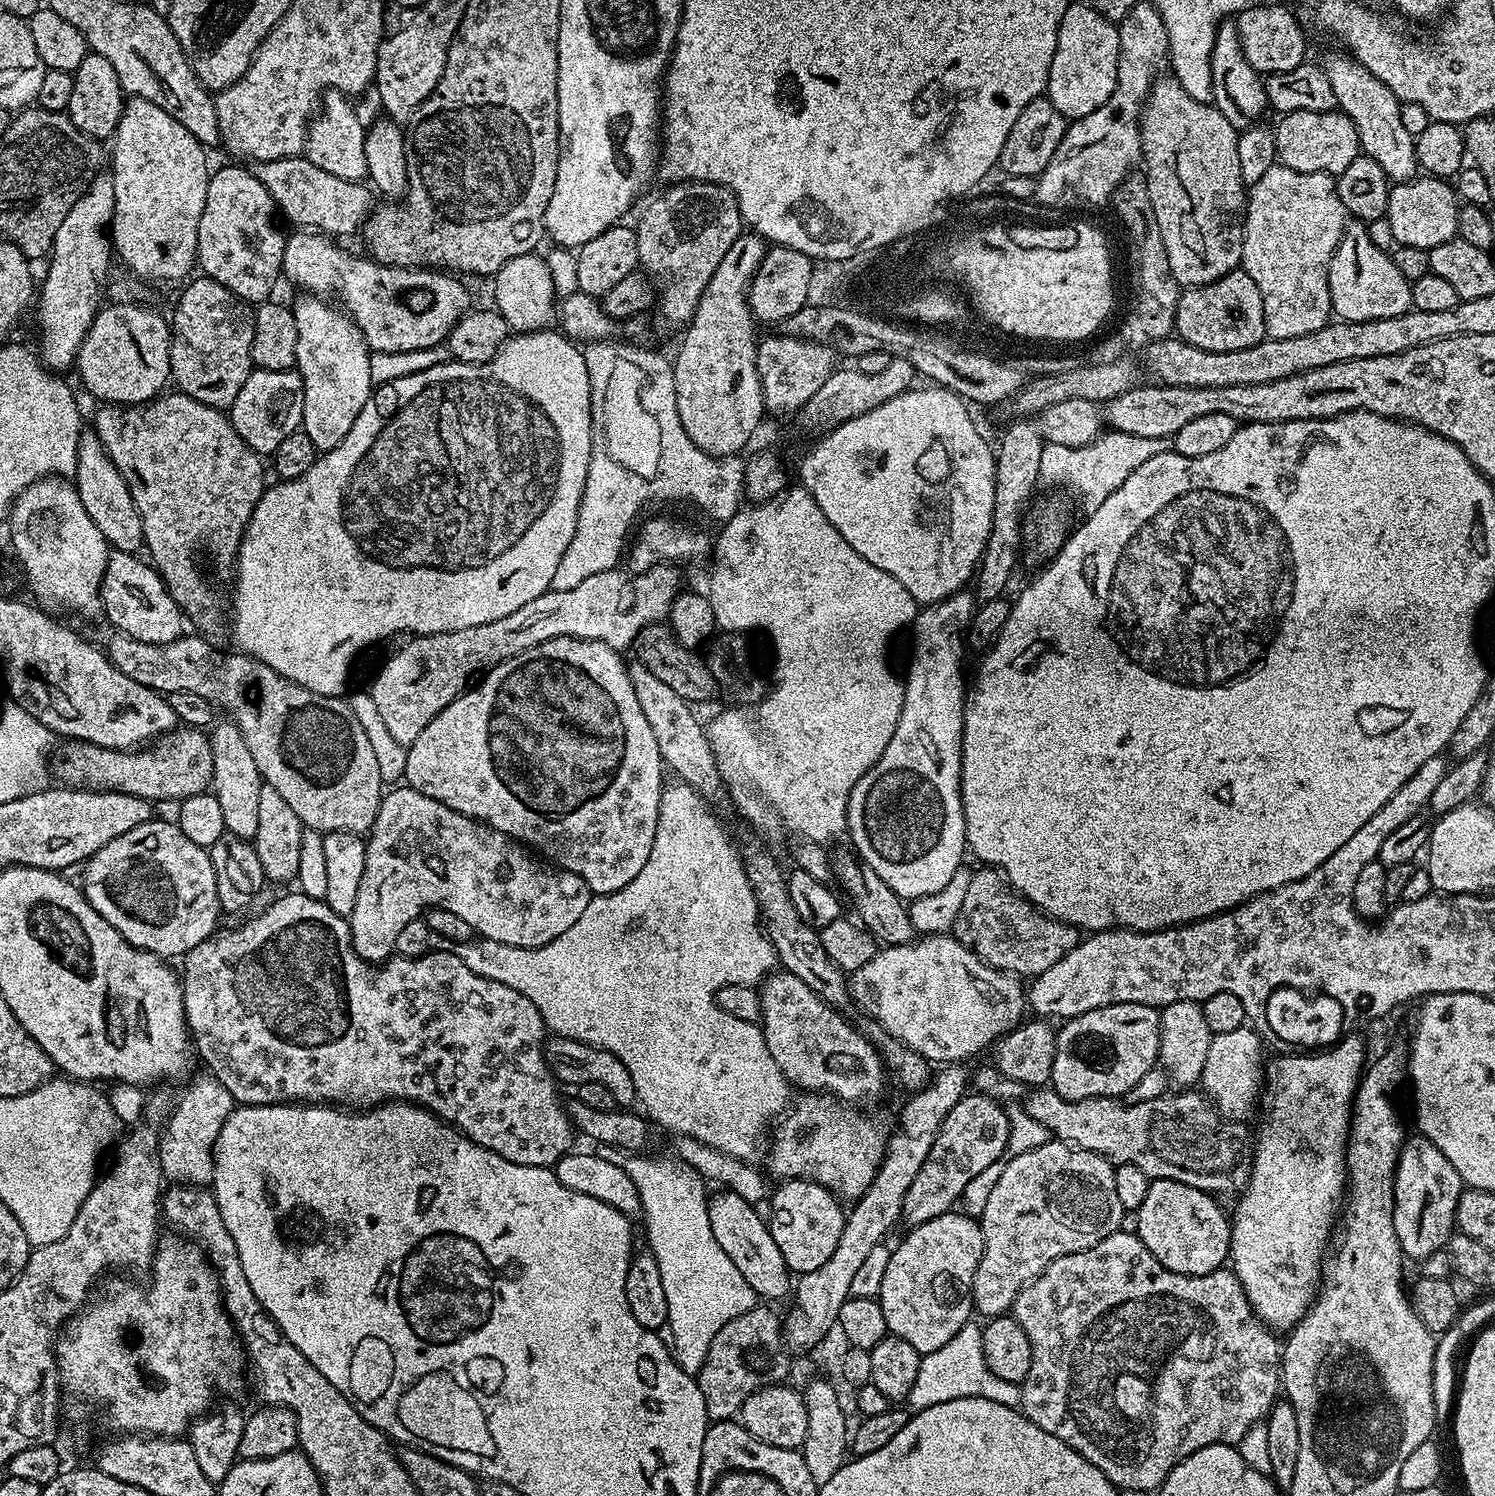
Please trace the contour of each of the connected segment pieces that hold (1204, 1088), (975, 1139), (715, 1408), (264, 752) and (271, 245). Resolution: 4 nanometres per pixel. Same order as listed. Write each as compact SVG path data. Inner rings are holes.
M1245 1026L1229 1033L1212 1035L1209 1053L1200 1075L1201 1091L1213 1102L1218 1113L1229 1120L1245 1121L1261 1088L1264 1061L1257 1034Z
M965 1094L960 1101L946 1114L938 1134L934 1138L934 1146L930 1146L930 1154L926 1162L922 1162L922 1170L918 1170L918 1178L910 1182L910 1190L906 1192L904 1210L902 1213L903 1223L915 1226L926 1222L930 1218L938 1218L943 1212L949 1211L959 1201L960 1195L966 1190L970 1178L978 1178L982 1170L991 1164L1000 1164L1008 1150L1008 1135L1010 1134L1010 1116L1005 1105L998 1100L992 1100L989 1096L979 1094Z
M757 1306L726 1322L726 1326L714 1334L714 1342L710 1342L706 1362L698 1374L709 1421L733 1419L756 1389L765 1387L771 1380L787 1381L788 1356L790 1352L784 1343L781 1317L776 1317L770 1309Z
M108 630L108 633L104 636L104 644L102 643L102 651L113 666L118 670L122 670L122 674L126 674L126 678L134 678L134 682L142 682L142 686L146 686L150 690L161 694L187 690L189 694L202 694L202 698L206 698L217 709L225 708L232 715L229 717L240 727L240 733L246 738L246 746L250 746L250 755L254 757L254 766L258 766L261 781L274 786L274 790L278 790L278 795L293 808L294 814L298 814L298 818L304 823L305 829L312 829L321 833L371 833L372 823L376 820L382 795L382 787L380 788L380 760L376 757L378 748L377 745L371 744L369 739L366 738L366 733L362 730L362 725L358 722L358 719L354 718L354 713L350 710L347 699L338 696L327 696L326 694L314 694L314 690L306 690L306 686L302 686L298 682L278 674L270 666L266 666L260 660L255 660L252 656L243 654L227 656L226 653L219 652L216 648L211 648L202 637L191 636L191 634L179 636L179 638L169 644L151 644L150 642L138 642L136 638L130 638L130 634L125 632Z
M220 168L211 173L208 178L208 189L206 190L206 206L202 210L202 222L198 222L198 246L196 247L196 259L198 268L203 275L208 276L214 282L222 282L222 286L226 286L226 290L230 290L239 300L247 300L249 305L256 306L261 302L267 301L268 296L276 288L276 283L281 283L282 273L284 271L284 242L285 233L280 233L280 228L276 225L278 221L278 213L276 204L270 198L270 194L266 190L266 186L262 186L262 182L258 182L255 174L245 168Z

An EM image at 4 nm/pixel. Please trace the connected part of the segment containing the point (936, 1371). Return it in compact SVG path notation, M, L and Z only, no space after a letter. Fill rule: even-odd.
M969 1322L946 1342L946 1346L941 1346L933 1352L926 1352L921 1355L920 1365L918 1366L918 1378L914 1378L914 1387L910 1389L910 1394L906 1401L907 1407L912 1410L938 1406L938 1402L950 1402L954 1398L990 1398L1002 1406L1017 1407L1020 1403L1020 1389L1015 1384L1006 1382L1006 1378L998 1378L986 1366L986 1354L982 1354L982 1328L976 1322Z

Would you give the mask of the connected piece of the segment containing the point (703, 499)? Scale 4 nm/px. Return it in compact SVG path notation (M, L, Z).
M616 338L594 341L583 349L586 370L590 374L592 457L590 470L586 474L586 486L578 510L578 526L574 530L574 538L570 538L570 546L566 546L562 560L554 570L551 587L554 592L574 590L574 586L586 582L586 578L617 567L621 563L626 541L637 523L636 515L643 510L644 504L651 500L689 500L690 503L697 504L706 515L713 516L720 520L719 522L726 522L740 511L745 499L745 461L739 455L719 457L706 454L701 448L694 446L694 442L690 442L690 434L682 430L682 418L678 418L674 394L673 361L669 357L667 360L660 352L651 352L650 349L639 348L636 344L619 342Z

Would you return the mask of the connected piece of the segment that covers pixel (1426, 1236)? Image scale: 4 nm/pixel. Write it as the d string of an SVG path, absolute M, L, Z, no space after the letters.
M1416 1134L1400 1149L1400 1161L1394 1178L1394 1234L1398 1234L1400 1251L1409 1261L1421 1262L1435 1251L1443 1249L1456 1228L1456 1207L1460 1193L1466 1185L1450 1166L1450 1158L1442 1154L1434 1145Z

